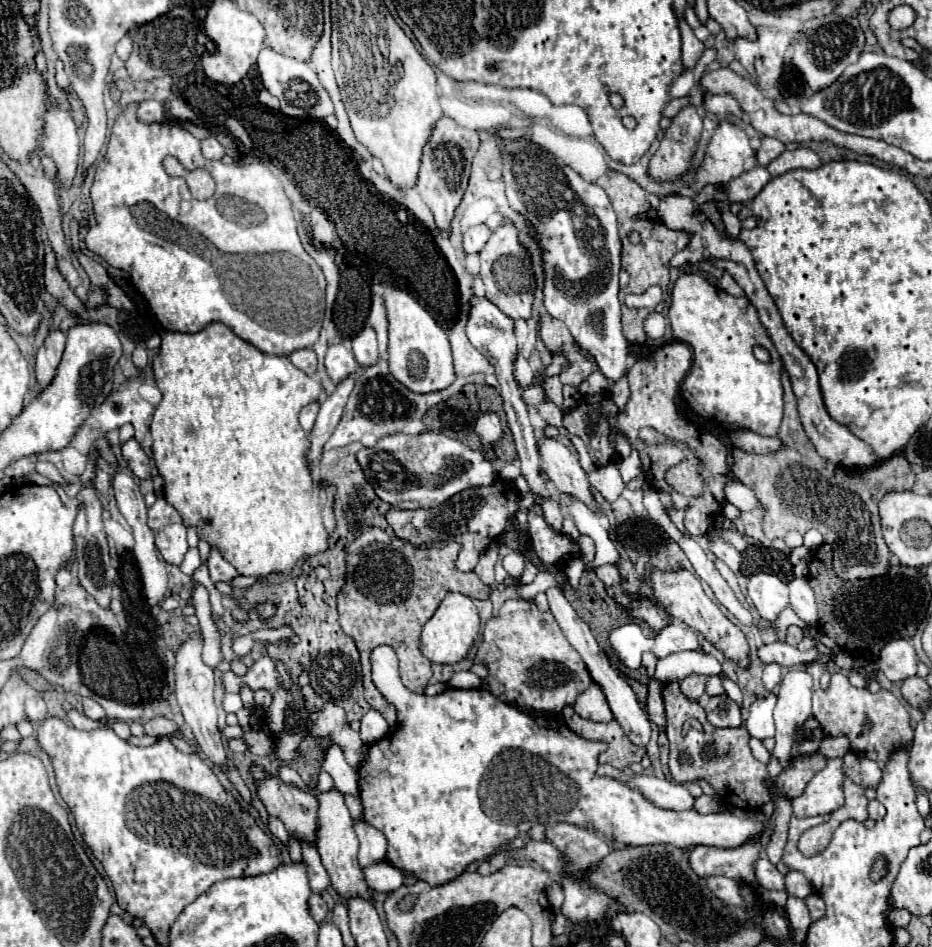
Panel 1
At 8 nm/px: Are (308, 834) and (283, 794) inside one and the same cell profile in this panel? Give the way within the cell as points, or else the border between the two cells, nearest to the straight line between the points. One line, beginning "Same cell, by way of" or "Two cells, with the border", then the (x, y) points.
Same cell, by way of (295, 808)

